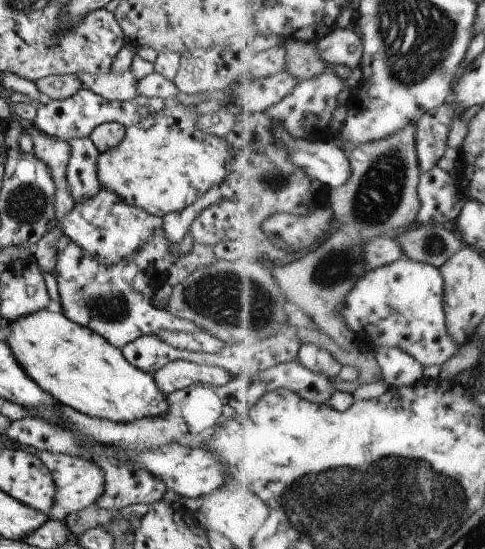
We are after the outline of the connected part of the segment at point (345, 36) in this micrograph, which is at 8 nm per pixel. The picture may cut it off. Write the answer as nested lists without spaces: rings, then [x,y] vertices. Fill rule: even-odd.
[[[356,28],[335,29],[316,43],[317,51],[327,65],[342,64],[356,74],[360,70],[364,47]]]

